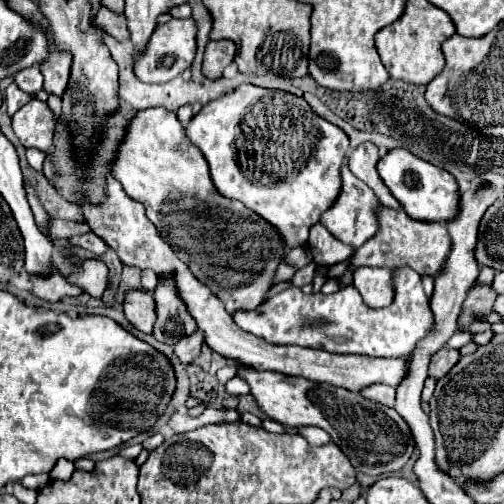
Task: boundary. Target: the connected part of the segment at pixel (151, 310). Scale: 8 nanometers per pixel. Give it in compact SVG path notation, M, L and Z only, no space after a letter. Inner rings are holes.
M127 290L123 294L123 312L127 320L141 332L151 332L155 324L155 302L147 290Z

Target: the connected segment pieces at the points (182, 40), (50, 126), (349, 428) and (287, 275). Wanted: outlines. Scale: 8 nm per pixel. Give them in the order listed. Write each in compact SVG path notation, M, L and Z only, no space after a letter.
M171 18L167 24L159 24L155 28L155 36L151 36L151 42L147 44L143 58L135 60L135 74L139 74L139 80L143 82L163 84L179 76L183 70L187 70L193 64L195 54L197 54L197 22L193 18L187 20Z
M33 98L13 114L13 132L25 148L37 148L47 152L55 130L53 112L47 102Z
M237 364L237 376L249 384L251 396L271 420L277 420L291 428L313 424L329 432L331 440L347 454L357 472L369 476L397 472L405 466L415 450L411 430L403 418L399 418L393 408L379 406L377 402L367 402L361 394L351 394L349 390L331 384L309 382L299 376L287 376L271 370L259 372L251 366L241 364Z
M280 264L275 272L275 278L273 279L274 284L278 284L287 281L293 277L296 269L288 264Z

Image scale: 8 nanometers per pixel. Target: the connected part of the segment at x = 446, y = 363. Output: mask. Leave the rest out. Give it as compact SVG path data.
M441 348L441 350L431 356L431 362L429 362L429 376L435 378L435 380L443 378L443 376L459 362L459 358L461 358L459 350Z

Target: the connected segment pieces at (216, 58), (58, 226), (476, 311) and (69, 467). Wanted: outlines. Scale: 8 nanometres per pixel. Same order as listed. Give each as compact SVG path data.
M211 40L205 48L203 74L211 80L221 78L223 68L235 60L235 50L237 50L237 46L231 40Z
M51 218L49 222L49 234L85 234L91 228L87 224L79 222L67 222L67 220L55 220Z
M475 282L475 284L469 288L467 298L465 298L463 306L461 306L461 314L459 314L459 318L457 318L457 326L461 326L461 328L471 326L473 322L479 320L479 316L491 314L491 312L493 312L495 298L497 298L497 292L493 290L491 284Z
M61 458L61 460L55 464L55 468L49 472L49 478L51 478L51 480L69 480L73 472L75 472L73 462Z

